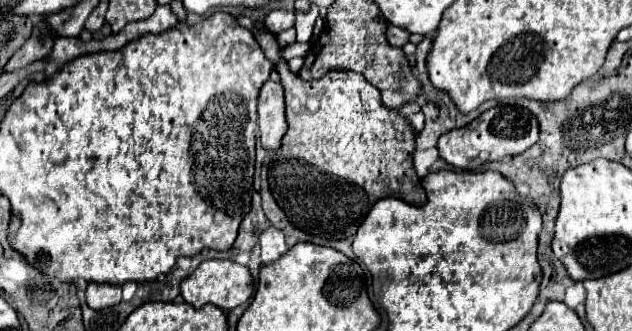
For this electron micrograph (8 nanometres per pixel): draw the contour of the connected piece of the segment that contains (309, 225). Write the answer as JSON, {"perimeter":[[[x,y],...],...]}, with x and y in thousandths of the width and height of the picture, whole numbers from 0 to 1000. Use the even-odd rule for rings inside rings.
{"perimeter":[[[408,73],[408,79],[402,85],[402,109],[405,109],[408,133],[415,139],[418,163],[421,163],[427,181],[437,187],[437,211],[440,211],[440,224],[443,224],[443,236],[446,236],[446,260],[449,260],[449,284],[453,284],[453,363],[456,363],[456,393],[453,393],[453,405],[449,405],[449,417],[446,417],[443,471],[434,465],[434,483],[430,483],[430,502],[427,502],[427,520],[424,520],[424,550],[427,550],[427,568],[430,568],[430,592],[434,592],[437,616],[453,640],[453,653],[465,671],[468,689],[475,689],[475,695],[481,695],[484,707],[494,707],[494,713],[500,713],[500,719],[513,719],[513,737],[506,737],[506,743],[522,743],[522,749],[538,755],[541,767],[547,767],[547,773],[557,779],[557,773],[560,773],[560,767],[557,767],[557,749],[554,749],[554,743],[557,743],[557,719],[560,719],[560,707],[563,707],[570,671],[579,659],[579,647],[585,640],[585,628],[589,628],[589,616],[592,616],[595,604],[623,586],[627,598],[633,598],[633,604],[639,604],[639,610],[649,610],[649,616],[655,616],[655,622],[668,622],[668,616],[674,610],[671,568],[668,568],[665,538],[658,532],[658,514],[655,514],[655,502],[652,502],[655,393],[646,381],[646,369],[642,369],[633,344],[617,338],[617,332],[611,332],[611,326],[604,320],[601,278],[598,278],[576,230],[570,230],[570,224],[563,224],[563,218],[525,211],[525,218],[513,224],[506,242],[481,248],[478,236],[472,236],[468,224],[462,224],[462,218],[456,211],[456,193],[443,175],[443,139],[440,139],[434,103],[424,97],[418,73]]]}

